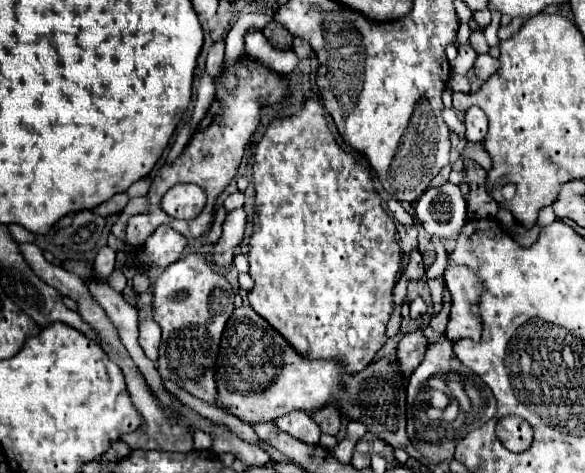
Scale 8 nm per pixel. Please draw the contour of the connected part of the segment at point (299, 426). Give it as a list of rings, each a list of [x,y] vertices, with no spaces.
[[[292,411],[280,419],[276,419],[278,429],[290,433],[292,437],[304,441],[304,443],[318,443],[320,439],[320,427],[306,411]]]

